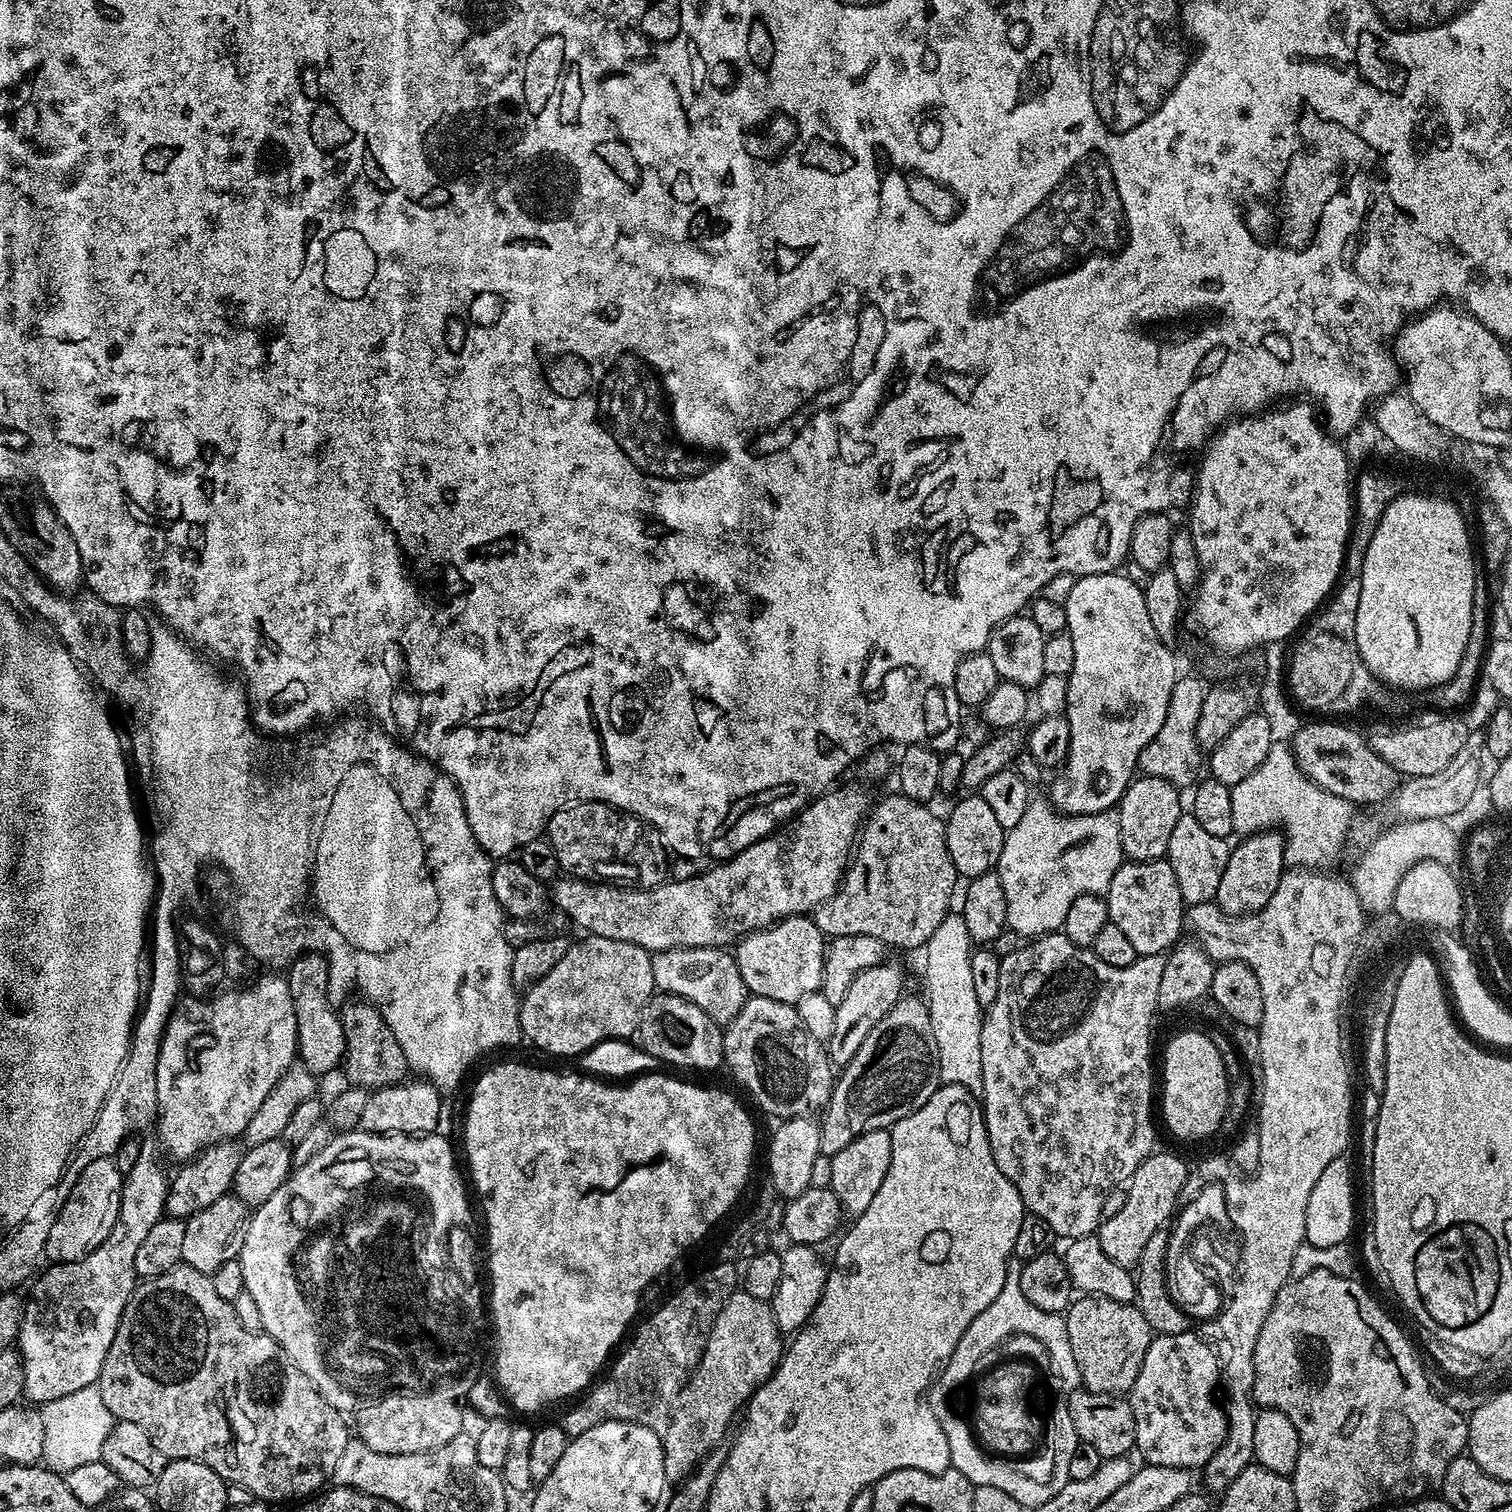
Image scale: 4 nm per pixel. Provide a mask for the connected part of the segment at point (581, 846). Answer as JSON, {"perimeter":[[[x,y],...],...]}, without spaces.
{"perimeter":[[[582,800],[568,807],[558,810],[550,818],[546,829],[546,838],[554,846],[554,854],[558,854],[561,869],[569,877],[577,880],[593,882],[632,882],[636,875],[640,875],[639,883],[645,888],[654,888],[665,883],[669,875],[670,852],[660,833],[655,828],[644,823],[639,816],[621,812],[611,804],[604,804],[601,800]]]}

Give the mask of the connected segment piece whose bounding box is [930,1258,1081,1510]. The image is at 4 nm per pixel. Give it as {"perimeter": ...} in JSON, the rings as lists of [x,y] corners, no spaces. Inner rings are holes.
{"perimeter":[[[1013,1258],[1013,1259],[1012,1259],[1012,1261],[1011,1261],[1011,1262],[1010,1262],[1010,1263],[1009,1263],[1009,1264],[1008,1264],[1008,1273],[1007,1273],[1007,1274],[1006,1274],[1006,1282],[1002,1282],[1002,1290],[1001,1290],[1001,1292],[999,1292],[999,1293],[998,1293],[998,1298],[994,1298],[994,1302],[990,1302],[990,1306],[986,1306],[986,1310],[982,1310],[982,1314],[978,1314],[978,1318],[974,1318],[974,1322],[970,1322],[970,1326],[966,1326],[966,1334],[962,1334],[962,1338],[961,1338],[961,1339],[960,1339],[960,1341],[959,1341],[959,1342],[958,1342],[958,1346],[954,1346],[954,1354],[950,1354],[950,1358],[949,1358],[949,1359],[948,1359],[948,1363],[947,1363],[947,1364],[945,1364],[945,1365],[944,1365],[944,1367],[943,1367],[943,1368],[941,1368],[941,1369],[940,1369],[940,1375],[939,1375],[939,1376],[937,1376],[937,1377],[936,1377],[936,1379],[935,1379],[935,1381],[934,1381],[934,1383],[933,1383],[933,1385],[932,1385],[932,1387],[931,1387],[931,1389],[930,1389],[930,1403],[931,1403],[931,1406],[932,1406],[932,1409],[933,1409],[933,1410],[934,1410],[934,1414],[935,1414],[935,1415],[936,1415],[936,1417],[937,1417],[937,1418],[938,1418],[938,1422],[939,1422],[939,1423],[940,1423],[940,1425],[941,1425],[941,1426],[942,1426],[942,1434],[946,1434],[946,1442],[950,1442],[950,1458],[951,1458],[951,1459],[952,1459],[952,1467],[953,1467],[953,1468],[955,1468],[955,1469],[956,1469],[956,1471],[958,1471],[958,1472],[961,1472],[961,1474],[963,1474],[963,1476],[965,1476],[965,1478],[967,1478],[967,1479],[968,1479],[968,1480],[969,1480],[969,1481],[970,1481],[970,1482],[971,1482],[971,1483],[972,1483],[972,1485],[973,1485],[973,1486],[975,1486],[975,1485],[978,1485],[978,1484],[981,1484],[981,1485],[982,1485],[982,1486],[995,1486],[995,1488],[997,1488],[997,1490],[1003,1490],[1003,1492],[1005,1492],[1005,1493],[1006,1493],[1006,1494],[1010,1494],[1010,1498],[1014,1498],[1014,1502],[1018,1502],[1018,1503],[1019,1503],[1019,1504],[1023,1504],[1023,1505],[1024,1505],[1024,1507],[1025,1507],[1025,1509],[1028,1509],[1028,1510],[1035,1510],[1035,1508],[1036,1508],[1036,1507],[1037,1507],[1037,1506],[1039,1506],[1039,1504],[1041,1504],[1041,1503],[1042,1503],[1042,1502],[1050,1502],[1050,1498],[1054,1498],[1054,1494],[1058,1494],[1058,1490],[1062,1490],[1062,1486],[1066,1486],[1066,1485],[1067,1485],[1067,1484],[1068,1484],[1068,1482],[1069,1482],[1069,1479],[1068,1479],[1068,1475],[1069,1475],[1069,1474],[1070,1474],[1070,1457],[1071,1457],[1071,1456],[1072,1456],[1072,1455],[1074,1455],[1074,1450],[1075,1450],[1075,1449],[1076,1449],[1076,1446],[1077,1446],[1077,1443],[1078,1443],[1078,1441],[1077,1441],[1077,1439],[1076,1439],[1076,1431],[1075,1431],[1075,1430],[1074,1430],[1074,1422],[1070,1422],[1070,1410],[1069,1410],[1069,1409],[1068,1409],[1068,1395],[1069,1395],[1069,1394],[1071,1394],[1071,1392],[1075,1392],[1075,1391],[1076,1391],[1076,1389],[1077,1389],[1077,1388],[1079,1388],[1079,1387],[1081,1387],[1081,1382],[1080,1382],[1080,1371],[1079,1371],[1079,1370],[1078,1370],[1078,1362],[1074,1362],[1074,1350],[1070,1350],[1070,1338],[1069,1338],[1069,1337],[1068,1337],[1068,1331],[1067,1331],[1067,1330],[1066,1330],[1066,1326],[1065,1326],[1065,1325],[1064,1325],[1064,1316],[1063,1316],[1063,1315],[1060,1315],[1060,1314],[1057,1314],[1057,1313],[1054,1313],[1054,1312],[1047,1312],[1047,1311],[1046,1311],[1046,1310],[1038,1310],[1038,1306],[1033,1306],[1033,1304],[1031,1304],[1031,1303],[1030,1303],[1030,1302],[1029,1302],[1029,1301],[1028,1301],[1028,1300],[1027,1300],[1027,1299],[1026,1299],[1026,1294],[1022,1294],[1022,1286],[1021,1286],[1021,1285],[1020,1285],[1020,1275],[1021,1275],[1021,1274],[1022,1274],[1022,1263],[1021,1263],[1021,1261],[1019,1261],[1019,1260],[1017,1260],[1017,1259],[1015,1259],[1015,1258]],[[1012,1364],[1020,1364],[1020,1366],[1026,1366],[1026,1368],[1028,1368],[1028,1370],[1026,1370],[1026,1372],[1028,1372],[1028,1374],[1020,1374],[1020,1376],[1030,1376],[1030,1382],[1028,1382],[1028,1386],[1026,1386],[1026,1388],[1022,1388],[1022,1386],[1024,1386],[1024,1384],[1018,1384],[1018,1386],[1020,1386],[1020,1398],[1016,1398],[1016,1412],[1014,1412],[1014,1410],[1012,1410],[1012,1414],[1016,1414],[1016,1426],[1018,1426],[1018,1428],[1010,1428],[1010,1430],[994,1430],[994,1432],[990,1432],[990,1434],[988,1434],[988,1432],[986,1432],[986,1430],[982,1430],[982,1428],[980,1428],[980,1426],[978,1426],[978,1418],[980,1418],[980,1414],[978,1414],[978,1410],[980,1410],[980,1408],[986,1408],[986,1410],[990,1410],[990,1412],[992,1412],[992,1406],[990,1406],[990,1404],[986,1404],[986,1402],[982,1402],[982,1404],[980,1404],[980,1390],[982,1390],[982,1384],[984,1384],[984,1382],[986,1382],[986,1384],[992,1384],[992,1382],[996,1382],[996,1384],[1002,1384],[1002,1380],[1000,1380],[1000,1378],[1002,1378],[1002,1372],[1004,1372],[1004,1368],[1006,1368],[1006,1366],[1012,1366]]]}

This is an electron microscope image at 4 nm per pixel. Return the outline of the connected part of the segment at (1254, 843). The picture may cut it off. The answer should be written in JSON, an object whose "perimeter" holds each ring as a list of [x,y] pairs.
{"perimeter":[[[1279,831],[1255,832],[1253,836],[1243,837],[1239,843],[1228,853],[1226,870],[1222,870],[1222,882],[1218,882],[1214,901],[1228,916],[1248,916],[1262,910],[1262,906],[1274,898],[1274,890],[1278,890],[1278,882],[1286,871],[1284,838]]]}

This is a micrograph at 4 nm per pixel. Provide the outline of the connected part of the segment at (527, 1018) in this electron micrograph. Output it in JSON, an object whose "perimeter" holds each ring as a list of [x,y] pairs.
{"perimeter":[[[585,935],[580,939],[584,940],[577,944],[575,941],[568,947],[550,974],[535,980],[520,1000],[520,1031],[523,1039],[552,1056],[579,1058],[604,1040],[628,1040],[635,1037],[642,1010],[657,991],[652,958],[645,948],[601,936]]]}

